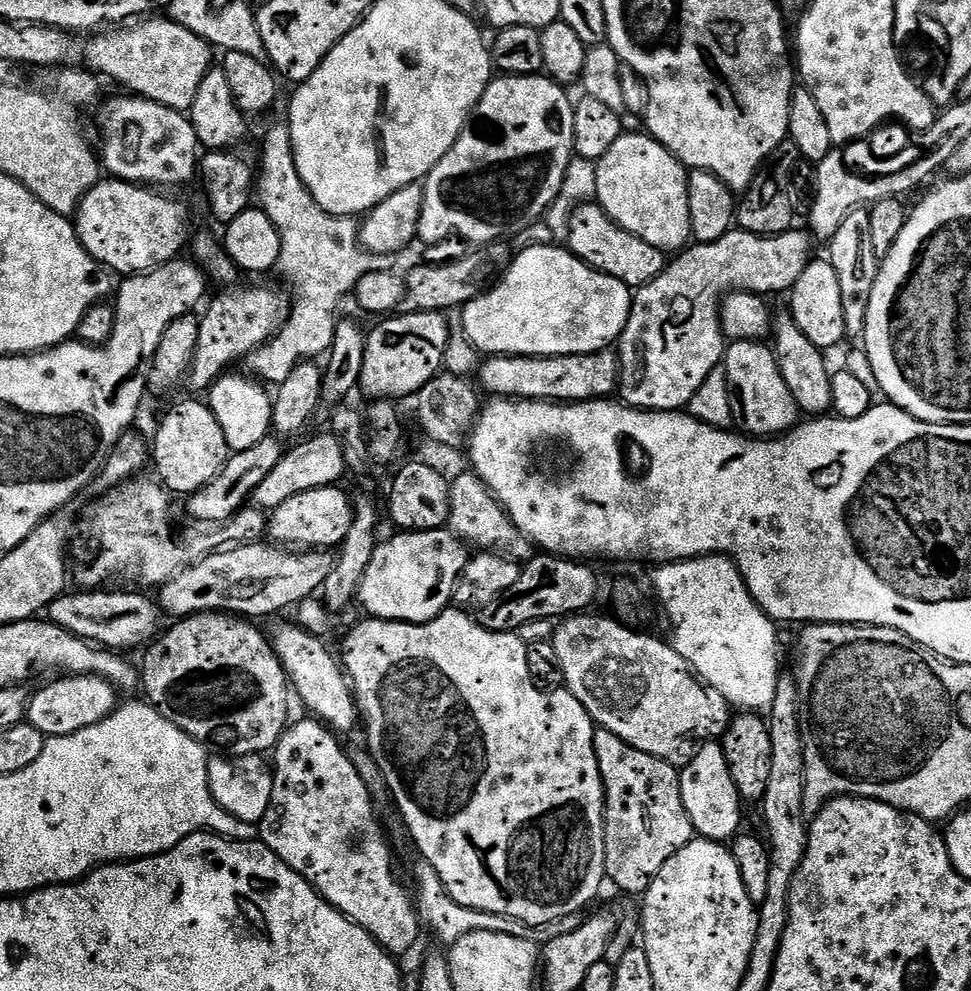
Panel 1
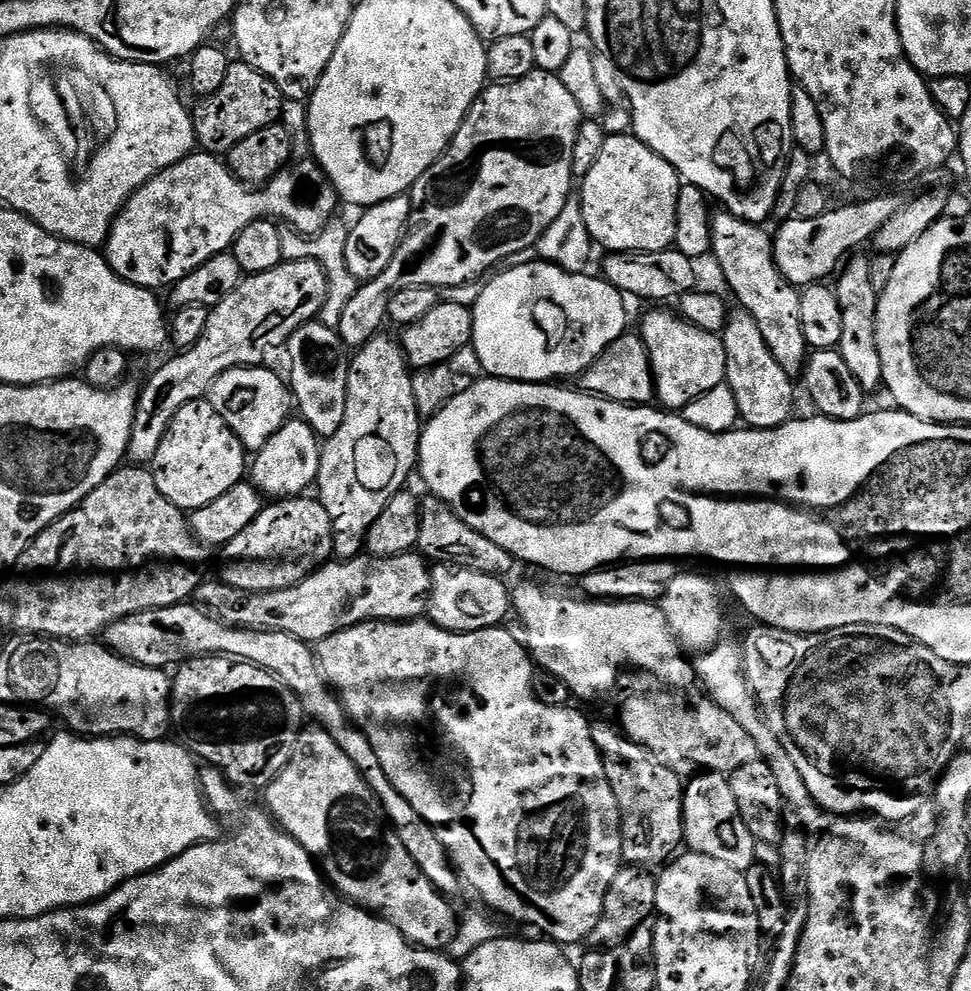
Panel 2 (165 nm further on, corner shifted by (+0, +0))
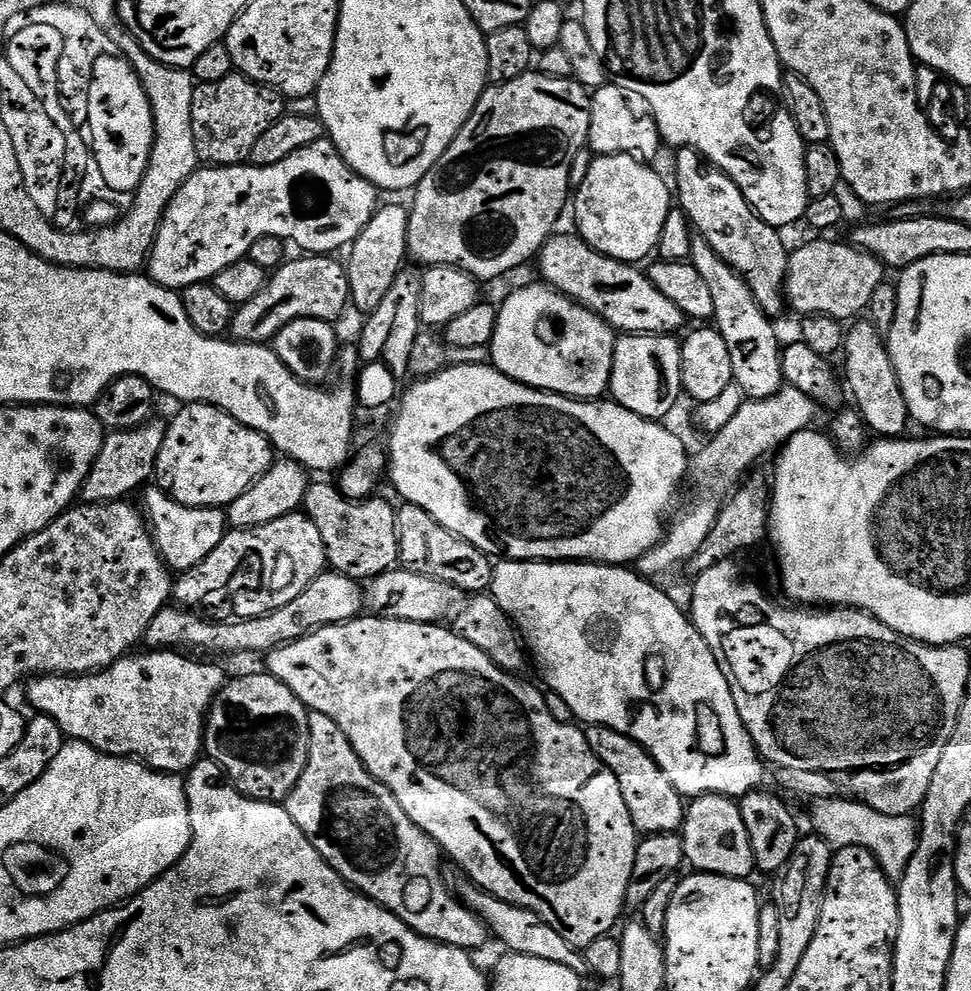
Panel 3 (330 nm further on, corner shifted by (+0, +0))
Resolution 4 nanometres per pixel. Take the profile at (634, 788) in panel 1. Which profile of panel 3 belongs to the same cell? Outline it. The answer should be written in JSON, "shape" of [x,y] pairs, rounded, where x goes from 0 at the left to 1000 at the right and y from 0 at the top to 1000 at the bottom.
{"shape":[[[619,731],[602,734],[601,740],[604,749],[608,749],[608,757],[612,757],[614,764],[630,778],[632,785],[636,785],[641,806],[645,809],[645,817],[649,817],[649,829],[653,829],[656,841],[660,845],[699,841],[704,835],[705,804],[700,802],[694,789],[686,785],[670,761],[645,741],[636,741],[636,737],[621,735]]]}

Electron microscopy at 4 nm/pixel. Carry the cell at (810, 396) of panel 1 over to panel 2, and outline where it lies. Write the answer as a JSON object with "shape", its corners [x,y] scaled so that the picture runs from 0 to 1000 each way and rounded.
{"shape":[[[738,213],[733,220],[732,257],[737,258],[737,266],[751,293],[762,306],[759,308],[770,315],[777,325],[781,325],[781,333],[793,357],[797,357],[797,365],[801,365],[801,369],[805,369],[812,379],[820,381],[827,376],[834,358],[830,337],[826,337],[825,292],[815,287],[799,267],[795,247],[797,238],[789,231],[760,220],[755,214]]]}

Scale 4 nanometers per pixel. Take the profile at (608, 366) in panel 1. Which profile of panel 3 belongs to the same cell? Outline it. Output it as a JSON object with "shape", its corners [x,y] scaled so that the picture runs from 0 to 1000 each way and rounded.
{"shape":[[[643,337],[635,342],[628,377],[628,400],[633,407],[666,424],[683,425],[702,404],[701,344],[695,338],[656,339]]]}

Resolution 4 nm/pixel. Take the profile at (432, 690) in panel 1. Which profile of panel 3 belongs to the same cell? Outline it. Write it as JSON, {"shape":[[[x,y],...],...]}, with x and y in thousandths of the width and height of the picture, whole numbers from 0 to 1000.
{"shape":[[[372,620],[368,622],[366,626],[353,626],[351,630],[337,630],[335,634],[326,634],[325,637],[317,639],[316,642],[312,642],[306,646],[300,646],[295,651],[280,655],[274,662],[274,666],[276,666],[274,678],[275,681],[286,684],[286,688],[294,690],[295,693],[312,708],[318,718],[336,720],[336,725],[344,725],[344,729],[348,729],[352,741],[356,741],[360,753],[365,753],[369,765],[375,770],[380,781],[389,789],[393,789],[393,793],[398,793],[398,797],[402,797],[402,801],[406,801],[406,805],[410,805],[410,813],[414,813],[414,817],[418,817],[422,829],[429,831],[429,834],[452,854],[454,861],[456,861],[460,867],[462,864],[462,866],[478,879],[475,881],[477,881],[481,887],[488,889],[493,896],[499,896],[507,904],[512,904],[521,910],[532,912],[542,918],[546,918],[550,922],[554,922],[554,926],[558,926],[558,930],[562,930],[562,934],[567,934],[570,938],[575,938],[575,942],[579,942],[579,947],[583,947],[583,951],[587,951],[587,955],[599,959],[604,955],[608,955],[608,951],[612,951],[612,947],[620,947],[631,939],[630,935],[633,934],[634,927],[639,924],[639,919],[644,919],[649,886],[653,882],[653,866],[655,865],[657,841],[653,829],[649,829],[649,817],[645,817],[645,809],[641,806],[641,797],[636,793],[636,785],[632,785],[630,778],[614,764],[612,757],[608,757],[608,749],[604,749],[604,741],[601,740],[600,734],[594,733],[592,730],[580,731],[579,729],[575,729],[575,725],[571,725],[571,720],[566,720],[566,716],[560,707],[561,699],[559,697],[555,698],[550,691],[543,690],[542,687],[536,686],[540,684],[537,684],[535,681],[519,678],[504,662],[496,660],[496,656],[492,656],[492,652],[480,648],[480,644],[476,644],[474,639],[464,633],[461,633],[462,635],[457,633],[461,632],[399,626],[392,622]]]}

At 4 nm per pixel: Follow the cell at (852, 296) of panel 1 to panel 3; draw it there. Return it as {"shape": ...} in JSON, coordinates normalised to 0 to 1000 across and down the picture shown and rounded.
{"shape":[[[889,325],[890,327],[878,326],[872,332],[869,340],[869,349],[867,352],[867,360],[869,359],[869,375],[867,371],[867,379],[871,384],[872,395],[875,397],[875,404],[878,404],[881,415],[885,416],[886,421],[890,423],[891,433],[895,437],[903,436],[901,439],[906,442],[927,442],[932,439],[931,436],[937,429],[937,421],[935,419],[935,411],[933,410],[933,402],[927,393],[925,385],[925,377],[919,368],[919,362],[915,356],[915,348],[908,337],[903,334],[897,325]]]}

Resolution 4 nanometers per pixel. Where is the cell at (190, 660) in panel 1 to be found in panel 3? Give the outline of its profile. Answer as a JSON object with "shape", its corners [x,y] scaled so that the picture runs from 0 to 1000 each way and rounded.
{"shape":[[[269,680],[269,682],[247,682],[244,686],[236,685],[214,713],[214,726],[210,729],[209,758],[212,760],[213,766],[221,767],[223,773],[231,776],[231,782],[237,788],[239,794],[245,796],[251,803],[255,803],[260,807],[272,807],[275,811],[288,811],[296,808],[297,802],[301,800],[303,793],[307,789],[307,785],[311,785],[311,777],[315,777],[317,750],[319,749],[317,719],[318,717],[314,714],[312,708],[294,690],[286,688],[286,684]]]}

